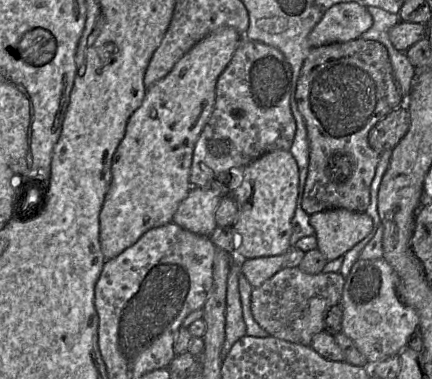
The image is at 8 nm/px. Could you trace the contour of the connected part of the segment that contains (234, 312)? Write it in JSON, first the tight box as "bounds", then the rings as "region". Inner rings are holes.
{"bounds":[221,263,246,358],"region":[[[231,263],[227,277],[226,311],[225,311],[225,339],[221,350],[225,358],[233,344],[246,334],[239,294],[240,263]]]}

